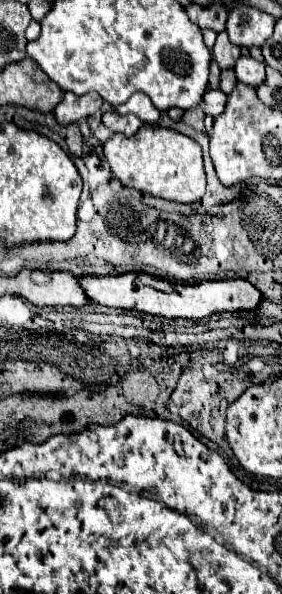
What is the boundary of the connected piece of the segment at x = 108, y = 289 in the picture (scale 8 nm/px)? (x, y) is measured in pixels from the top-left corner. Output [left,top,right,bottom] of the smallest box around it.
[78,274,262,318]

